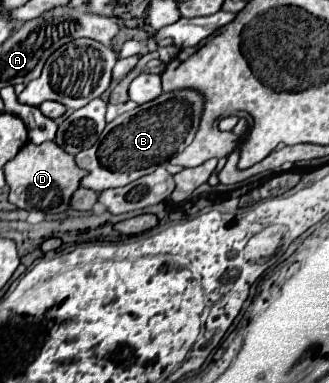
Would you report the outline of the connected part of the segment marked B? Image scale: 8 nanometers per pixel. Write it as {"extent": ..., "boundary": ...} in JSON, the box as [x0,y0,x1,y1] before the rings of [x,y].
{"extent":[75,89,205,193],"boundary":[[[179,89],[173,93],[161,93],[161,97],[107,123],[105,133],[101,133],[101,141],[89,151],[85,149],[75,155],[75,163],[87,171],[81,185],[99,193],[109,187],[123,187],[143,175],[153,173],[175,153],[181,153],[187,145],[191,145],[201,123],[203,103],[205,99],[195,89]]]}

